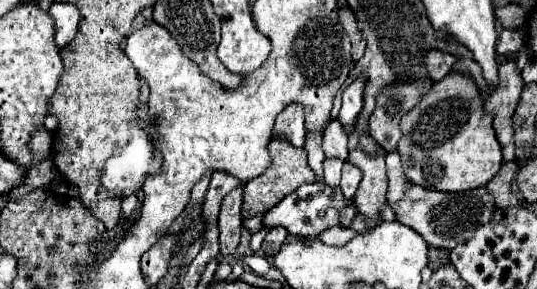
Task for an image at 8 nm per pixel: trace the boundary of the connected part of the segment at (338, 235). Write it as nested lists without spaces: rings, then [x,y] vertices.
[[[331,227],[331,229],[321,231],[319,239],[327,245],[345,245],[349,239],[353,239],[353,235],[355,231],[349,227]]]

